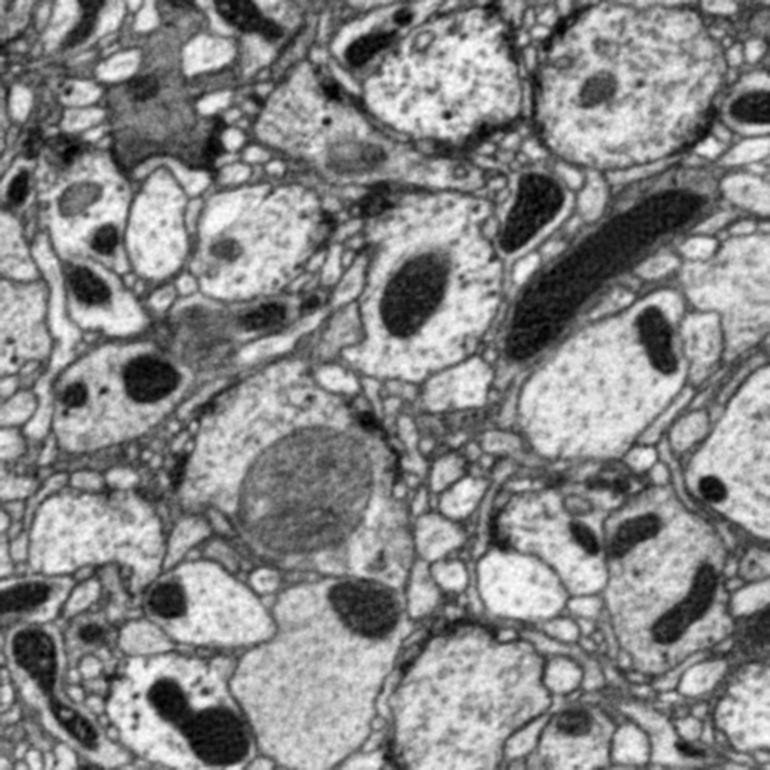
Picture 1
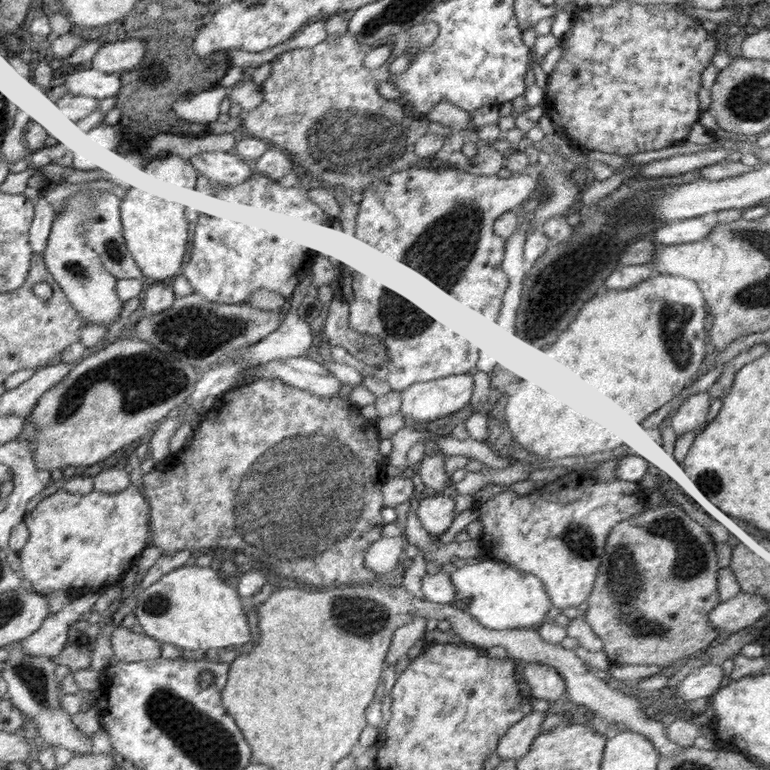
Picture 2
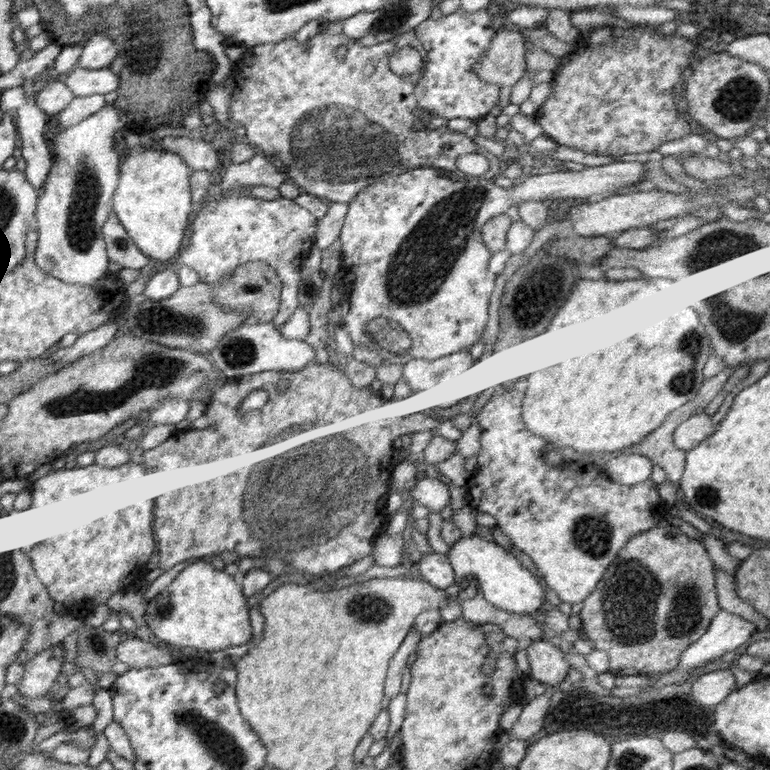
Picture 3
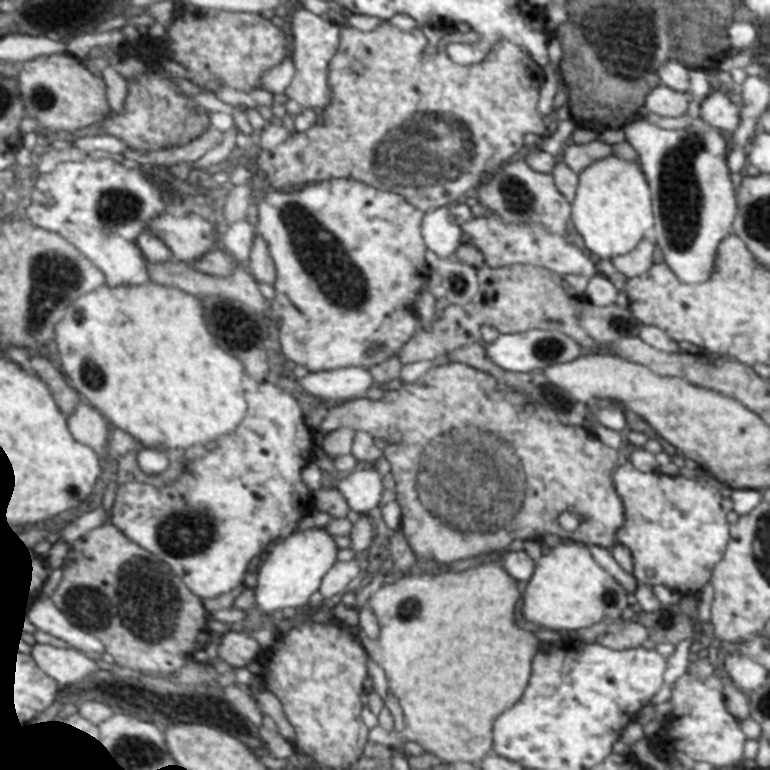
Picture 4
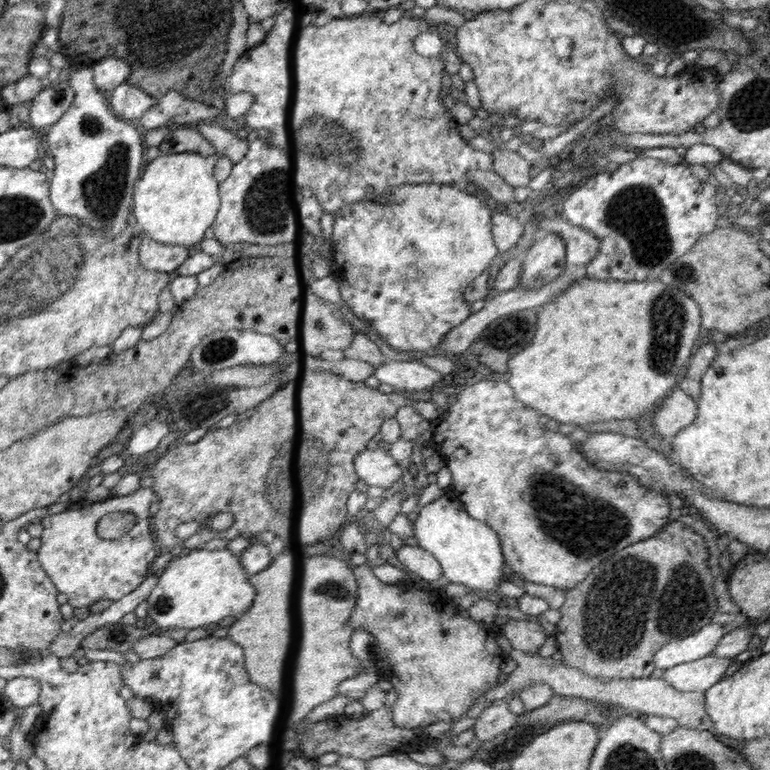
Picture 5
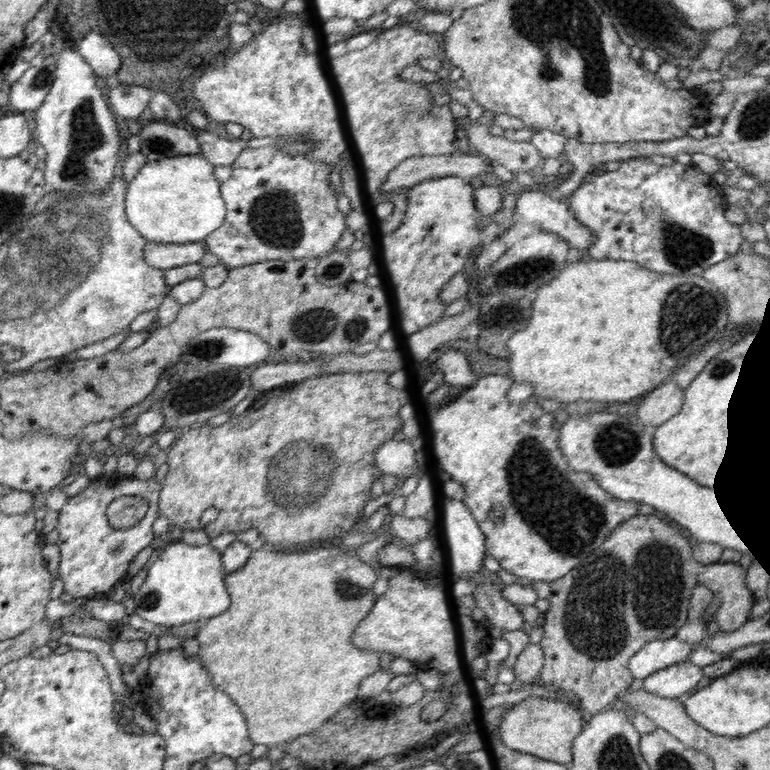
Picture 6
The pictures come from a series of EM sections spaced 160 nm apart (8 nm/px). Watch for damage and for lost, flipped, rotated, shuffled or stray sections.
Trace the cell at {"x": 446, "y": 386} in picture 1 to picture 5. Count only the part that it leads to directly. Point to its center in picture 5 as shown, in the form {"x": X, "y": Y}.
{"x": 406, "y": 376}

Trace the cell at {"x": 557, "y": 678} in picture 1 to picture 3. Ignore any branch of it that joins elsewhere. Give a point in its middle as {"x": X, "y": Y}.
{"x": 548, "y": 665}

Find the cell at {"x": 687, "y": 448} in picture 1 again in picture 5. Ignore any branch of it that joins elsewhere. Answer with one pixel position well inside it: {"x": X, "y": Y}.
{"x": 678, "y": 410}

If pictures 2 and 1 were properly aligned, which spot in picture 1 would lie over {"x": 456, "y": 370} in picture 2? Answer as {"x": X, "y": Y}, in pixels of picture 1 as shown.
{"x": 463, "y": 358}

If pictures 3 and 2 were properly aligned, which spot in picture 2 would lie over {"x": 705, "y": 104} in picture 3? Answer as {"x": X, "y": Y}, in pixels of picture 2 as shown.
{"x": 710, "y": 102}

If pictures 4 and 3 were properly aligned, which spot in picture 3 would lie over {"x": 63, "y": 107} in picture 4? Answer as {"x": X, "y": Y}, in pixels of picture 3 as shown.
{"x": 707, "y": 111}

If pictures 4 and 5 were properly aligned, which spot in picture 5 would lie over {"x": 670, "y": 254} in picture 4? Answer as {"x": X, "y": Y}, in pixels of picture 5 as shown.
{"x": 115, "y": 251}

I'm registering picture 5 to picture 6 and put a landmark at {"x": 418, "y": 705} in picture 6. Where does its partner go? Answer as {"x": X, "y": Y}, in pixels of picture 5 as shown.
{"x": 385, "y": 714}

